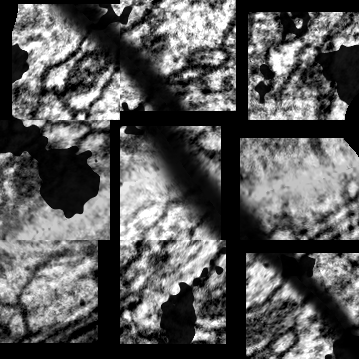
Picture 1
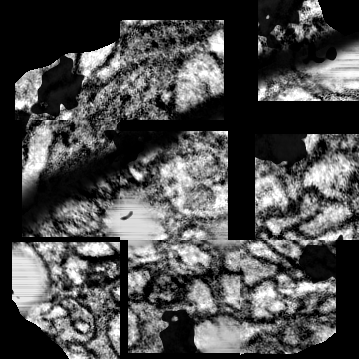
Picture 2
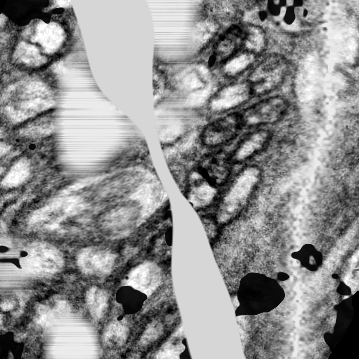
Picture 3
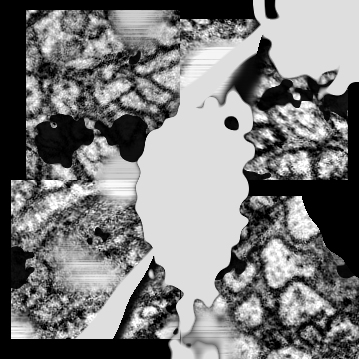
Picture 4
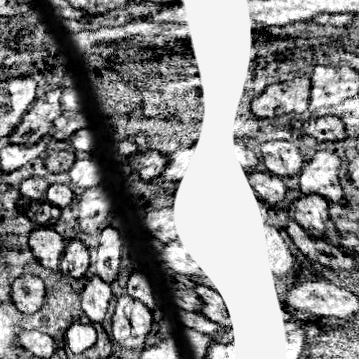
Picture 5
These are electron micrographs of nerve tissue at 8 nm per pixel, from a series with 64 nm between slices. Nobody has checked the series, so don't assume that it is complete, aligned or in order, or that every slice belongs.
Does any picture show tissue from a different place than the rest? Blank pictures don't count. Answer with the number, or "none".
1

